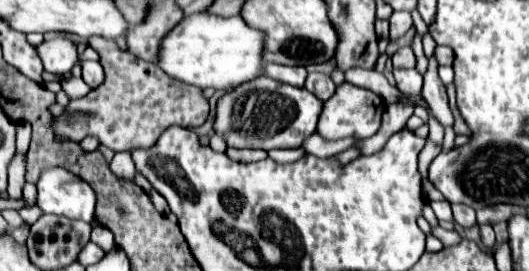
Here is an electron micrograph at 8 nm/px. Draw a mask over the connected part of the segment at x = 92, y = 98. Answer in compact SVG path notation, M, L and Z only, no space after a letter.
M94 36L88 44L100 54L106 80L84 98L70 100L66 112L56 118L54 124L58 136L80 142L90 134L98 136L100 144L114 152L130 152L136 148L150 148L170 126L196 128L206 122L210 106L208 100L202 98L200 88L170 78L162 68L136 58L132 52L122 52L112 40Z

